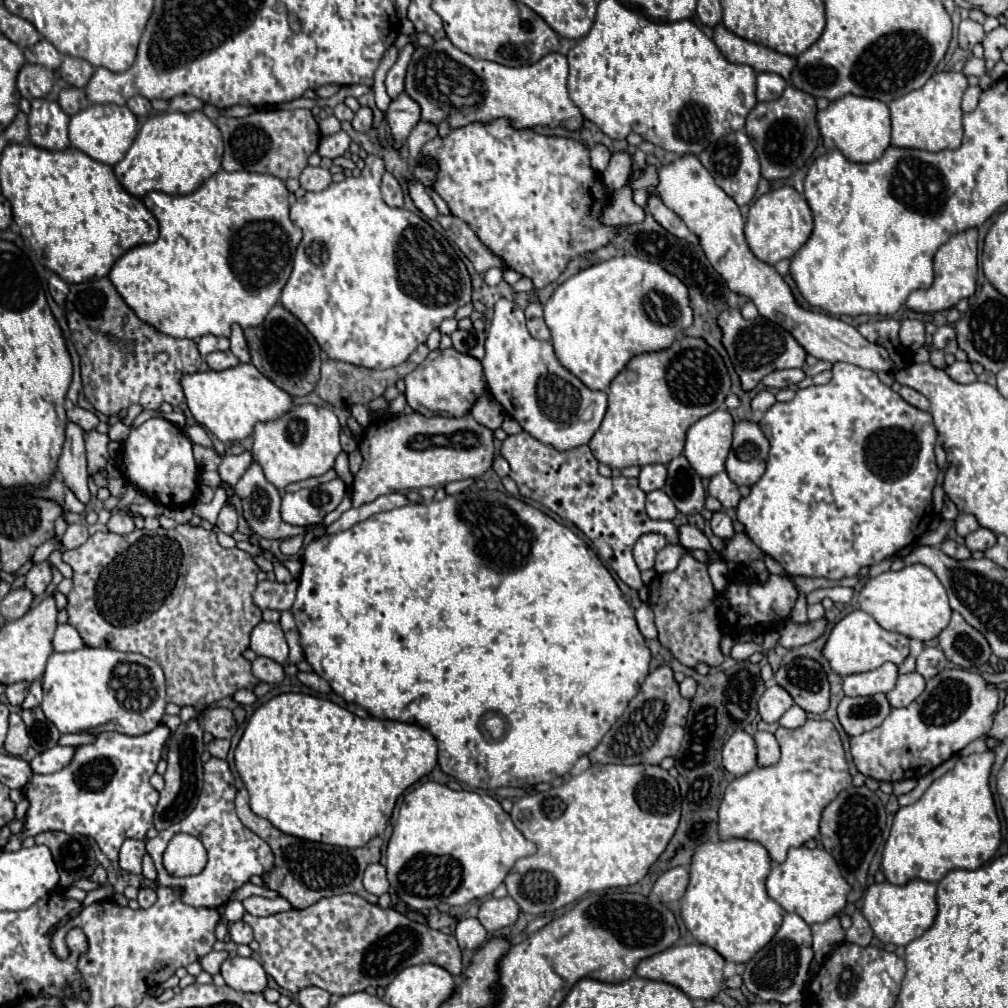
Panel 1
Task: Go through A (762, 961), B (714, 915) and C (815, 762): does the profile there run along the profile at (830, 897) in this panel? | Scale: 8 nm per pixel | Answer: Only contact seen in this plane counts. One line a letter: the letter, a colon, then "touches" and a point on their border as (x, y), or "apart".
A: touches (799, 917)
B: touches (769, 895)
C: touches (787, 852)

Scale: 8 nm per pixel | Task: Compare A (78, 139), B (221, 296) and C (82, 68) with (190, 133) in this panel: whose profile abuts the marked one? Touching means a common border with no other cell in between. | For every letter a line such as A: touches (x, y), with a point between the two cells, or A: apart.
A: touches (131, 145)
B: touches (180, 194)
C: apart

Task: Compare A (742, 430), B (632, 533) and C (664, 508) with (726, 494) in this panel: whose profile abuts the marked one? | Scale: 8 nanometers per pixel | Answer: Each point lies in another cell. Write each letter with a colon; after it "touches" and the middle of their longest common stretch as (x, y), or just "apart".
A: touches (731, 479)
B: apart
C: apart

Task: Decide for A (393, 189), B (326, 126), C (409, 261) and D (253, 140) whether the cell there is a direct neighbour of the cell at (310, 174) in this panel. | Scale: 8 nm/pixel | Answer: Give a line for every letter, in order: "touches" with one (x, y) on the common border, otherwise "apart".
A: apart
B: apart
C: touches (322, 189)
D: touches (302, 171)

